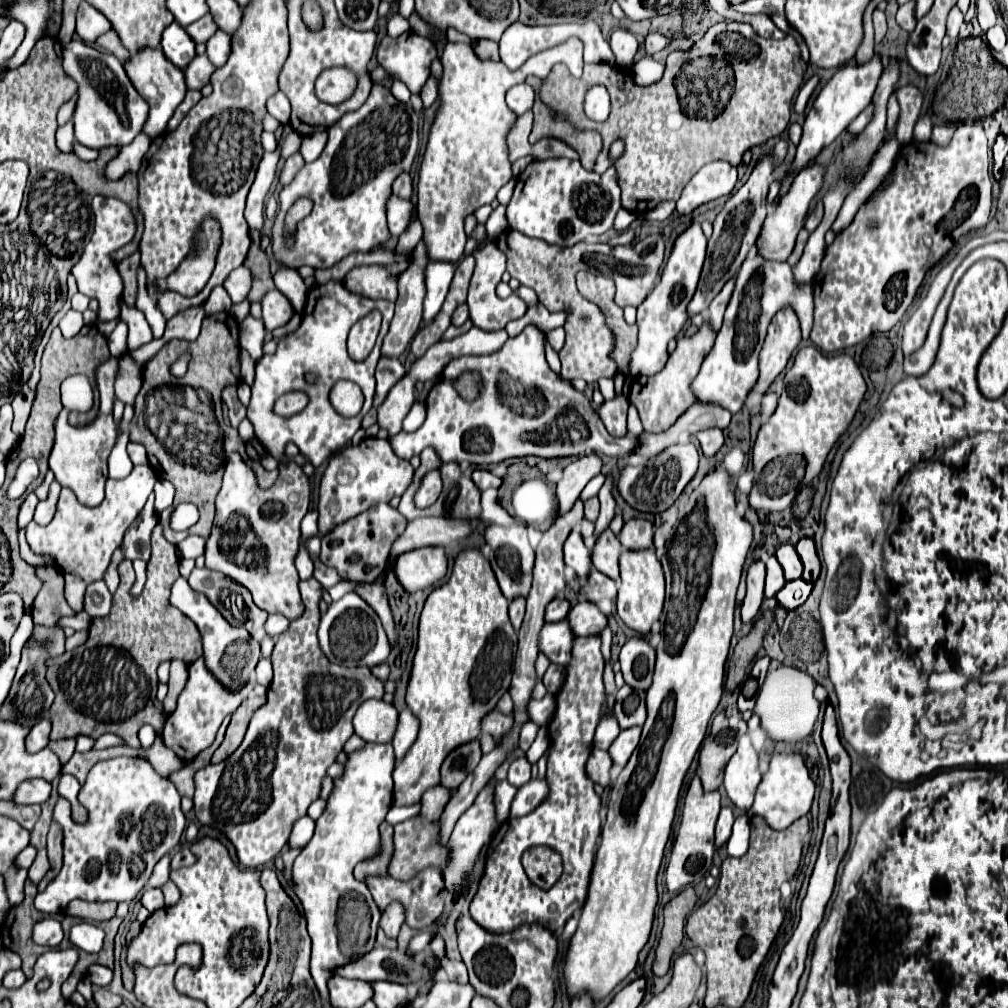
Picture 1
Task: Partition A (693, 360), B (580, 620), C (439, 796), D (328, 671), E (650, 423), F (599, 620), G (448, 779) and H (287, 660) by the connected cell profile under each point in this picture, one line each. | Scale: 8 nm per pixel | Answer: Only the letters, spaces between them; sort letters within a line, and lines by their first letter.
A E
B F
C
D H
G

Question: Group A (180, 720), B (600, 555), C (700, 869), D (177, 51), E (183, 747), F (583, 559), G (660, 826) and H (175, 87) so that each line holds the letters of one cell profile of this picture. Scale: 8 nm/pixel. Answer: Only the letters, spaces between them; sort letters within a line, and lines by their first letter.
A E
B
C
D
F
G
H

